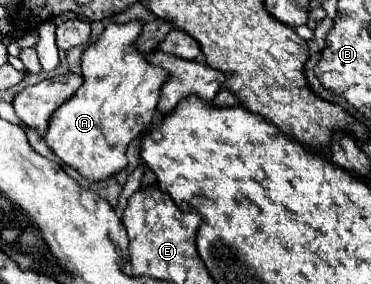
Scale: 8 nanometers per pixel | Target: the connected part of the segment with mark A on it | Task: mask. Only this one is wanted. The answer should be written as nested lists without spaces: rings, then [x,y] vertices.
[[[140,21],[126,25],[110,23],[100,39],[82,53],[84,85],[48,119],[46,145],[64,165],[76,169],[90,181],[104,181],[126,167],[126,149],[132,139],[150,127],[160,87],[168,79],[166,71],[148,65],[144,53],[134,49],[140,31]]]

